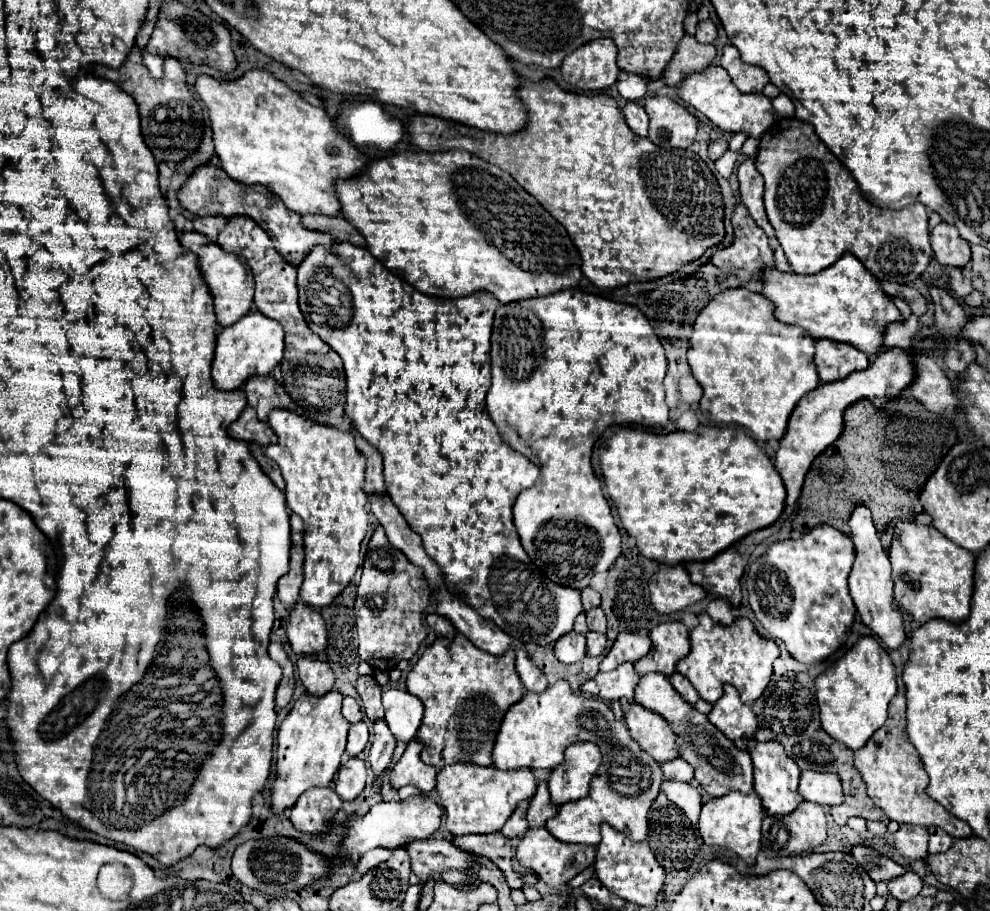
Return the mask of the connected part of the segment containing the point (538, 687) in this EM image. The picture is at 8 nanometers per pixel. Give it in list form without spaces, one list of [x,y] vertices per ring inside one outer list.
[[[516,650],[516,672],[522,678],[528,692],[544,692],[548,688],[546,676],[540,668],[530,660],[526,650]]]

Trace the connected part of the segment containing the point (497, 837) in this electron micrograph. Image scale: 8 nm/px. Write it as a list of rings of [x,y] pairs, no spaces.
[[[496,832],[496,834],[468,834],[462,838],[454,838],[452,842],[458,848],[468,848],[470,852],[484,856],[484,858],[492,860],[494,864],[498,864],[504,870],[506,878],[510,880],[511,889],[524,888],[522,876],[512,870],[512,856],[514,854],[512,854],[510,840],[504,838],[500,832]]]

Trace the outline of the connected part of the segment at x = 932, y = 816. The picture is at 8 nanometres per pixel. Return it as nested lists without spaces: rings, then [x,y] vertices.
[[[898,692],[892,698],[886,724],[880,730],[876,730],[860,750],[854,752],[854,766],[858,768],[862,780],[868,786],[868,796],[878,808],[886,812],[890,820],[900,824],[916,824],[924,828],[938,826],[952,838],[972,836],[972,828],[966,822],[952,816],[944,806],[940,806],[926,794],[928,774],[924,772],[918,750],[906,736],[906,696],[902,692]]]

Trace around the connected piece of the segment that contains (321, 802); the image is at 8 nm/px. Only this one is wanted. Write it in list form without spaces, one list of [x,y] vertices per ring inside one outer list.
[[[310,788],[300,796],[288,818],[304,834],[324,834],[340,808],[342,800],[332,788]]]

